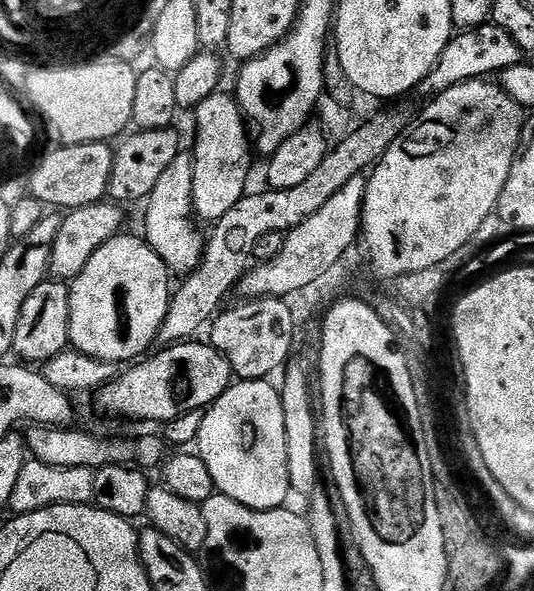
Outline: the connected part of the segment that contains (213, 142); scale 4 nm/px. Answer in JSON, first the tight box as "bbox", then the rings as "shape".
{"bbox":[192,91,252,223],"shape":[[[216,91],[208,95],[199,103],[196,116],[198,116],[198,134],[194,137],[194,174],[192,175],[192,199],[194,200],[194,212],[199,222],[213,223],[220,220],[240,199],[248,192],[246,180],[250,177],[250,149],[252,153],[252,137],[248,132],[248,122],[242,115],[242,108],[238,105],[237,96],[230,97],[223,91]]]}

